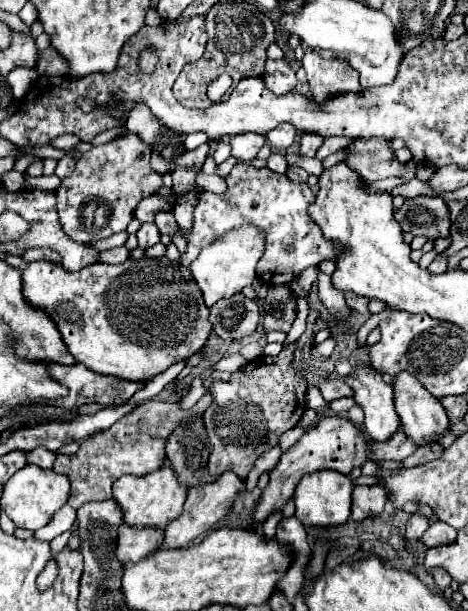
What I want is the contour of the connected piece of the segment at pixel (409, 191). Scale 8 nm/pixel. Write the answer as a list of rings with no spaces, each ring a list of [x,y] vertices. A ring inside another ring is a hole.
[[[413,179],[411,183],[405,183],[405,185],[399,185],[399,187],[395,187],[393,191],[391,191],[391,195],[403,195],[403,197],[417,197],[417,195],[431,195],[431,197],[435,197],[435,195],[441,195],[441,197],[445,197],[445,193],[435,193],[435,191],[431,191],[429,187],[427,187],[427,183],[425,181],[419,181],[419,179]]]

